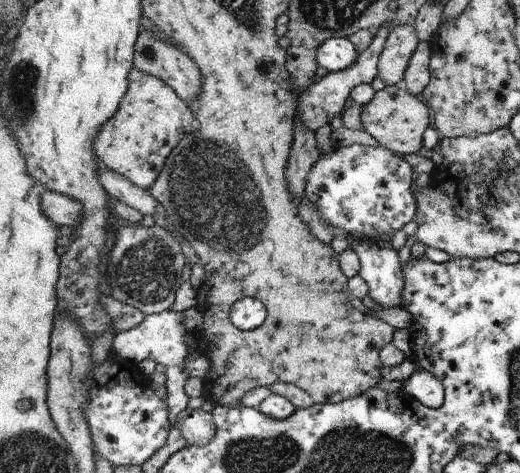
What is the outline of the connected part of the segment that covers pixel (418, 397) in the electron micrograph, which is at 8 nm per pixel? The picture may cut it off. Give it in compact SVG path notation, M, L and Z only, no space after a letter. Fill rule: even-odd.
M419 367L414 375L403 382L402 390L410 399L420 402L426 408L437 409L444 404L442 381L430 371Z

